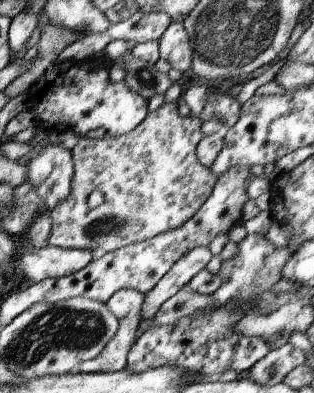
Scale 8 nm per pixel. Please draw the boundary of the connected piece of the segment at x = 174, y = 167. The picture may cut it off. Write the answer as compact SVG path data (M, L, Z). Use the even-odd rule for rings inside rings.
M177 102L161 104L155 112L149 112L145 120L125 136L117 138L105 136L101 140L81 138L71 148L71 162L73 162L71 196L57 208L53 208L53 212L47 212L47 216L51 218L51 236L47 240L49 246L107 254L137 242L151 240L159 234L173 232L199 210L199 206L209 198L217 182L217 176L209 168L205 168L195 154L197 144L203 140L199 132L201 120L179 116L177 108L179 108ZM91 192L99 192L103 196L103 202L97 204L95 208L87 206L87 198Z

